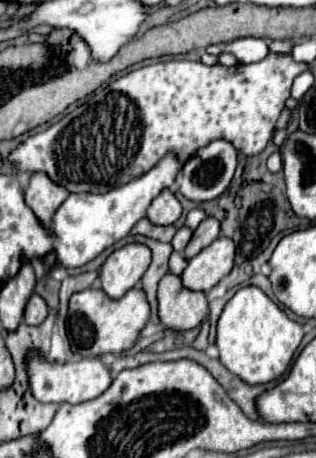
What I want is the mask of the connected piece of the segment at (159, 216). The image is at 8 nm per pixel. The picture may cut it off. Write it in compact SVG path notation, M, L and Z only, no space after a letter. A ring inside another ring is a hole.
M170 190L158 194L148 206L148 220L156 226L170 226L180 218L180 214L182 214L182 206Z

